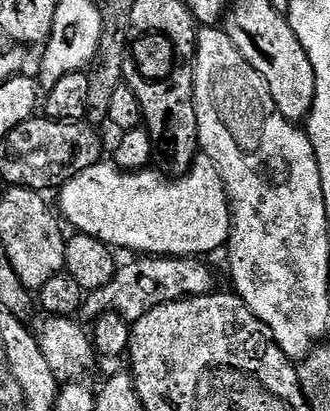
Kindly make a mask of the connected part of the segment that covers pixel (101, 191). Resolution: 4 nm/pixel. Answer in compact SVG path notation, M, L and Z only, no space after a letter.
M204 152L198 153L193 159L193 165L184 171L173 183L169 183L161 174L156 174L153 168L140 172L122 172L116 165L98 164L83 172L73 175L70 182L60 187L61 210L65 213L64 221L74 227L74 231L98 238L110 248L118 251L137 250L141 256L209 256L212 250L217 250L229 241L231 211L229 196L221 182L215 164Z

